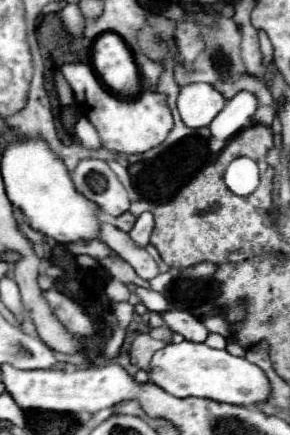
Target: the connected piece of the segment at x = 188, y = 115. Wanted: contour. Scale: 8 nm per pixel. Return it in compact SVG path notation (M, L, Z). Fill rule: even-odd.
M191 83L181 87L177 107L187 127L207 127L225 107L223 95L209 83Z

